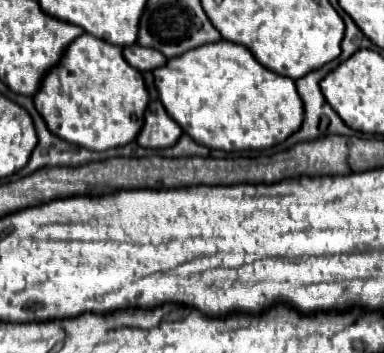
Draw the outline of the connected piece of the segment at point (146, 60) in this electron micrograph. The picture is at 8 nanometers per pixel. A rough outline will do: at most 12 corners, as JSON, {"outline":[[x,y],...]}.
{"outline":[[138,44],[122,48],[124,60],[140,72],[166,64],[158,50]]}

